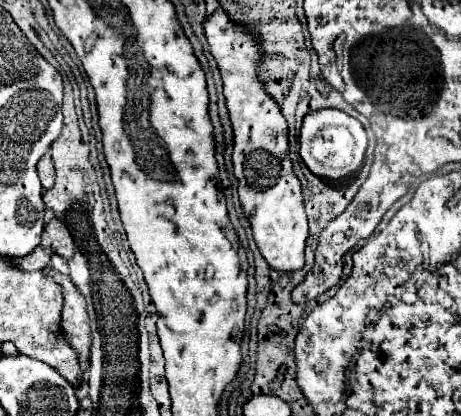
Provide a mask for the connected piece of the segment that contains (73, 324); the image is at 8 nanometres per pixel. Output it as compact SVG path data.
M46 267L44 271L50 277L54 277L56 283L60 283L64 289L64 311L62 311L60 329L66 335L66 339L72 343L72 347L76 347L80 355L80 367L84 373L88 367L88 355L90 355L90 327L88 327L86 303L68 275L60 275L52 267Z

